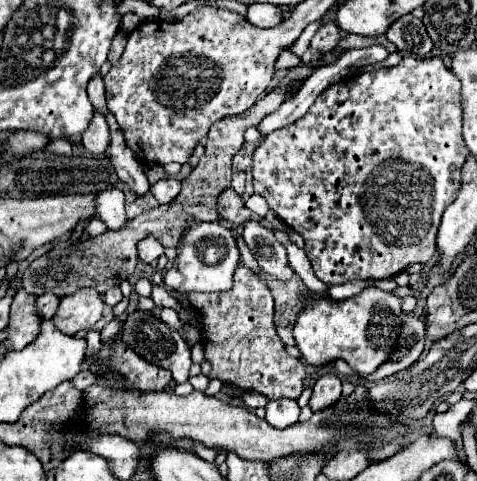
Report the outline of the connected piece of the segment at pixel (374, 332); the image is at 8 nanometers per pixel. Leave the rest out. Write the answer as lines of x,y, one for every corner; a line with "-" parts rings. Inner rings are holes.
366,288
362,294
342,302
332,302
314,294
308,296
306,302
308,308
298,316
294,326
294,338
308,364
326,366
332,364
332,360
344,360
366,376
388,358
388,352
396,342
396,332
400,332
400,296
380,288

